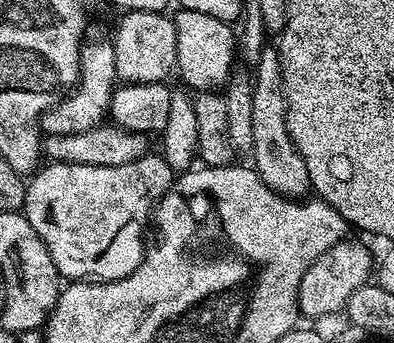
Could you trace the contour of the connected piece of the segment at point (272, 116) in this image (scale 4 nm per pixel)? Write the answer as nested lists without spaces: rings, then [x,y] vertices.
[[[277,47],[263,49],[260,62],[252,69],[252,87],[252,167],[276,194],[291,198],[305,197],[311,191],[308,166],[304,166],[304,158],[300,158],[300,150],[296,150],[292,134],[288,134],[284,78]]]

